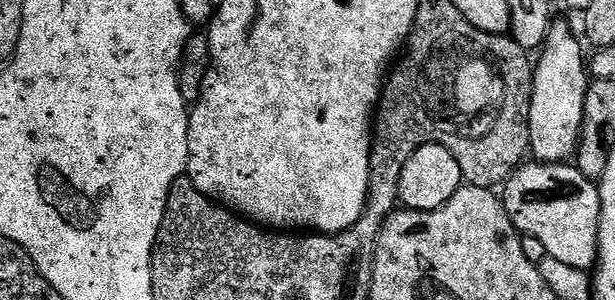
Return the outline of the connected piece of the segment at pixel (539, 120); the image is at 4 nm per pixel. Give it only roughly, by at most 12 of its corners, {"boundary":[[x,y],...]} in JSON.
{"boundary":[[553,22],[532,73],[530,155],[575,156],[590,71]]}

